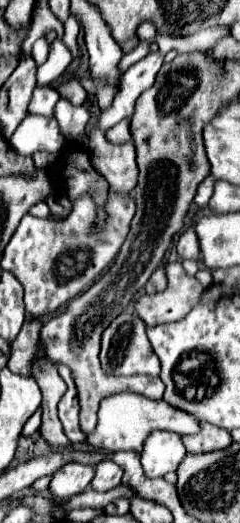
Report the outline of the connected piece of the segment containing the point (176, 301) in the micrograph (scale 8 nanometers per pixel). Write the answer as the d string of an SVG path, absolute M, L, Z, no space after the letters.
M167 262L167 288L159 294L141 294L135 302L135 312L147 326L183 320L203 296L203 286L197 278L186 274L180 262Z

